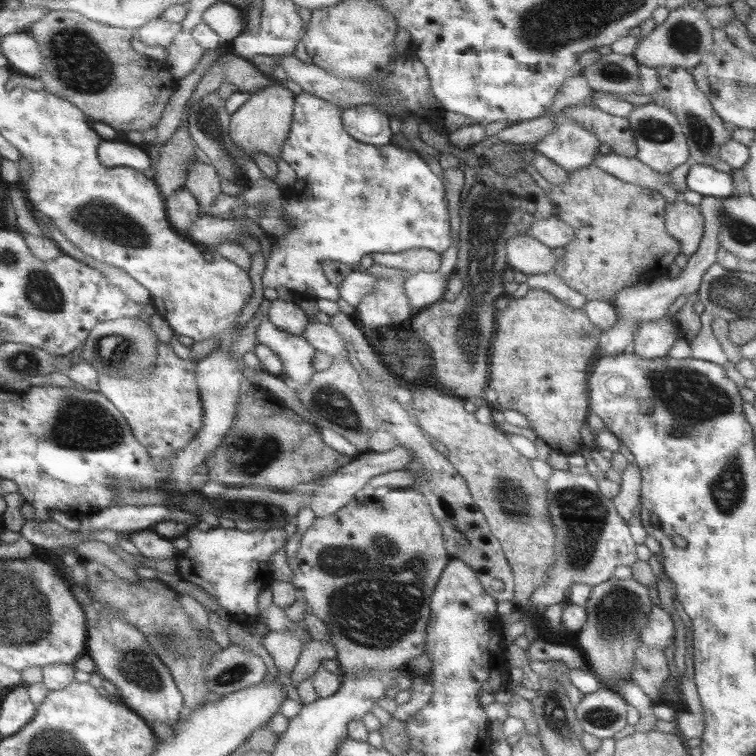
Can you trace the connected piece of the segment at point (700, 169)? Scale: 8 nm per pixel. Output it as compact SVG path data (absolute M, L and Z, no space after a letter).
M694 163L685 176L686 188L702 196L723 198L733 192L733 177L713 169L711 165Z

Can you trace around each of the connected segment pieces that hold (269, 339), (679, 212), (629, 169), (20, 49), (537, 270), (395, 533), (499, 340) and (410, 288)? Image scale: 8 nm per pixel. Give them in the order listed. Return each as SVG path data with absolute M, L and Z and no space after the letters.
M269 319L262 320L256 336L260 344L271 347L280 356L285 365L284 373L296 390L309 385L313 375L317 373L313 366L317 350L304 336L295 336L280 330Z
M679 191L673 202L666 203L663 220L667 234L679 242L681 254L691 256L699 246L704 229L699 208L684 201Z
M611 151L608 154L600 154L595 153L593 156L593 162L597 168L604 170L607 174L612 174L615 178L622 180L623 182L628 182L629 184L637 184L639 186L645 187L646 189L653 189L653 190L660 190L664 186L670 186L671 188L675 189L673 186L672 180L669 174L663 174L663 172L657 172L655 170L651 170L649 166L643 164L639 159L636 157L627 158L618 154L615 154Z
M29 31L7 35L1 44L3 55L14 71L37 77L45 69L41 46Z
M528 234L511 237L508 252L509 266L526 276L554 271L557 264L551 248Z
M405 488L405 489L393 489L389 494L386 494L380 501L373 501L371 504L364 505L363 503L359 503L358 501L353 501L347 504L345 508L341 508L339 512L335 512L330 516L326 516L323 518L316 517L313 524L302 534L302 538L300 540L300 547L298 549L297 558L300 561L298 568L295 570L295 579L293 579L293 584L298 588L299 595L307 598L309 600L310 607L312 608L312 612L315 615L319 616L319 618L327 624L329 628L329 632L331 632L331 636L333 636L333 644L335 648L335 661L342 664L343 673L361 673L362 671L365 674L369 674L370 670L373 669L373 672L385 672L385 670L392 670L393 668L401 668L409 662L409 660L413 660L413 658L417 658L419 655L425 652L425 649L428 648L428 628L429 621L431 621L432 617L432 598L434 590L437 588L437 585L440 584L441 576L443 576L445 568L447 565L452 562L453 557L448 554L448 546L446 545L444 539L444 530L439 522L437 522L436 515L433 514L432 507L429 506L429 500L425 498L425 494L421 494L417 492L417 490L413 488Z
M530 289L523 298L514 298L510 296L510 304L506 310L498 310L496 312L496 322L498 330L496 337L492 343L491 349L491 378L490 386L497 393L496 408L500 410L519 410L526 419L527 427L534 431L537 437L544 440L552 449L558 450L565 455L580 453L581 438L579 438L579 430L585 424L587 418L587 408L589 408L589 396L587 392L587 378L583 378L592 368L592 362L595 360L599 347L600 328L593 325L593 322L588 320L588 316L579 309L575 310L572 307L561 303L559 299L554 298L548 291Z
M421 271L408 279L404 288L415 315L429 306L443 301L443 293L448 286L448 278L450 278L450 274L440 276L438 271Z

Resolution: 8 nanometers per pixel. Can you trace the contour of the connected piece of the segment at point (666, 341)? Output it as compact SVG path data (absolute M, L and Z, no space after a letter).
M663 316L654 322L640 323L640 326L634 331L633 340L633 353L638 358L653 359L662 358L667 356L667 351L673 343L675 343L679 337L676 336L675 330L677 330L676 322L674 319L669 318L669 316Z

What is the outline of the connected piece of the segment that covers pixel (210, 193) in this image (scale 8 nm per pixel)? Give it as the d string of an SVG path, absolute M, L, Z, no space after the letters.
M207 162L191 167L186 186L201 203L203 214L209 215L215 210L213 201L215 203L217 196L223 192L222 180L219 171Z

